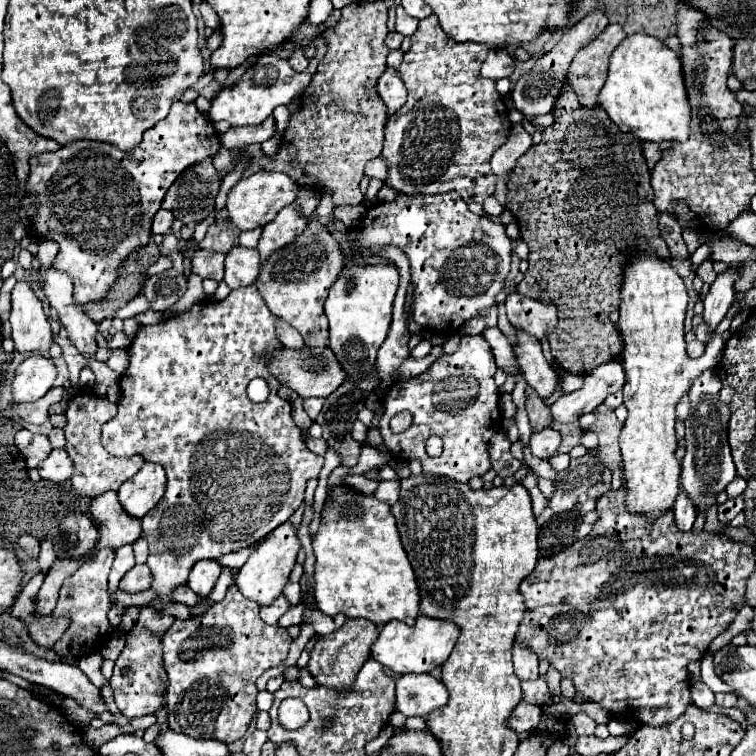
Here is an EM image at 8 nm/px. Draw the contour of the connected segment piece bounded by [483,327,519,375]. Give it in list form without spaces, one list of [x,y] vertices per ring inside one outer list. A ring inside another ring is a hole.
[[[499,327],[485,329],[483,331],[483,337],[487,339],[487,343],[493,349],[493,357],[495,357],[497,367],[503,369],[503,371],[513,371],[517,367],[517,375],[519,375],[519,365],[517,365],[517,359],[513,355],[513,347],[507,341],[507,337],[499,331]]]

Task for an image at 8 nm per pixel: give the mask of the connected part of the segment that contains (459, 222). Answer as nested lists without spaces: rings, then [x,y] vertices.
[[[457,191],[441,195],[397,195],[389,203],[377,203],[367,209],[363,223],[353,231],[357,235],[357,253],[369,257],[385,245],[397,245],[409,257],[413,283],[413,319],[439,335],[455,335],[465,321],[495,303],[495,295],[503,289],[511,263],[511,239],[501,223],[475,215]]]

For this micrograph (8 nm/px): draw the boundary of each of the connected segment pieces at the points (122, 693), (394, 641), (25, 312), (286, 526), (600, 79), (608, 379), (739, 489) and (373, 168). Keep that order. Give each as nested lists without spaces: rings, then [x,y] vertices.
[[[131,627],[127,633],[127,645],[115,661],[115,671],[111,677],[111,689],[115,693],[115,703],[127,719],[153,715],[165,705],[167,693],[167,673],[163,665],[163,635],[153,635],[145,627]]]
[[[419,617],[415,625],[405,625],[401,621],[389,621],[375,643],[371,645],[371,657],[395,673],[431,673],[435,667],[443,665],[451,655],[459,637],[459,629],[451,621],[439,621],[431,617]]]
[[[19,281],[11,293],[11,333],[17,353],[47,351],[53,343],[49,321],[43,313],[43,305],[33,293],[31,285]]]
[[[289,521],[279,525],[275,531],[271,531],[271,535],[261,545],[257,545],[253,549],[247,563],[241,567],[241,571],[239,571],[237,579],[235,579],[235,585],[239,587],[239,591],[247,599],[255,601],[257,605],[273,603],[275,597],[281,595],[285,583],[289,581],[289,573],[295,567],[299,549],[301,549],[301,543],[299,543],[299,537],[297,537],[297,527],[291,525]]]
[[[609,25],[595,43],[589,43],[575,55],[571,67],[569,67],[569,85],[575,91],[579,103],[583,107],[597,107],[597,95],[607,79],[607,67],[609,57],[615,51],[615,47],[627,37],[621,25]]]
[[[619,359],[609,361],[587,373],[581,389],[559,397],[551,405],[553,421],[571,423],[581,415],[597,409],[609,395],[617,393],[625,385],[625,369]]]
[[[735,477],[729,485],[727,485],[727,495],[729,495],[729,499],[735,499],[735,497],[739,497],[743,491],[745,491],[745,487],[747,487],[747,481],[745,479],[741,479],[741,477]]]
[[[379,157],[379,159],[373,159],[371,163],[367,163],[367,167],[365,167],[365,175],[371,179],[371,177],[377,177],[377,179],[385,179],[387,177],[387,165],[385,165],[385,161],[383,161],[383,157]]]

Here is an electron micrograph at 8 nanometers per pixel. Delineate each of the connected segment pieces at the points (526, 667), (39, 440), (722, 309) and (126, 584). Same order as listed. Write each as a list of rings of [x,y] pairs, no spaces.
[[[515,641],[515,645],[513,645],[513,663],[515,663],[515,675],[521,681],[539,677],[537,655],[533,653],[533,649],[529,649],[527,645],[523,645],[519,641]]]
[[[33,435],[33,441],[29,443],[29,447],[23,449],[23,457],[29,469],[37,467],[49,453],[51,453],[51,445],[45,435]]]
[[[729,267],[729,271],[725,271],[725,273],[719,273],[715,283],[711,285],[707,297],[703,299],[703,303],[705,303],[703,319],[705,319],[709,333],[713,333],[717,329],[717,325],[721,323],[721,319],[729,311],[729,307],[735,299],[733,283],[737,277],[739,277],[739,271],[735,267]]]
[[[135,565],[131,571],[125,573],[125,577],[119,583],[119,589],[125,593],[139,593],[151,589],[151,571],[147,565]]]

